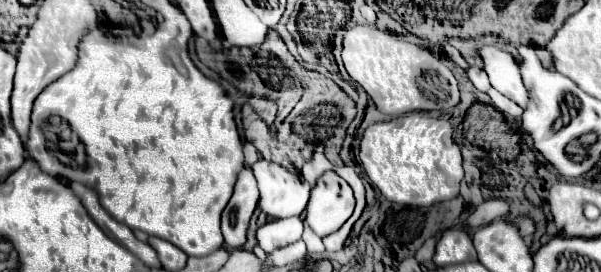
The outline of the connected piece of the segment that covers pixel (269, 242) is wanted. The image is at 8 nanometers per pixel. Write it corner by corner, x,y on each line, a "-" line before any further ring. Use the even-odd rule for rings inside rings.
289,217
277,219
260,227
256,232
256,239
261,249
269,254
301,239
301,229
303,229
303,221
299,217
293,217
293,221

